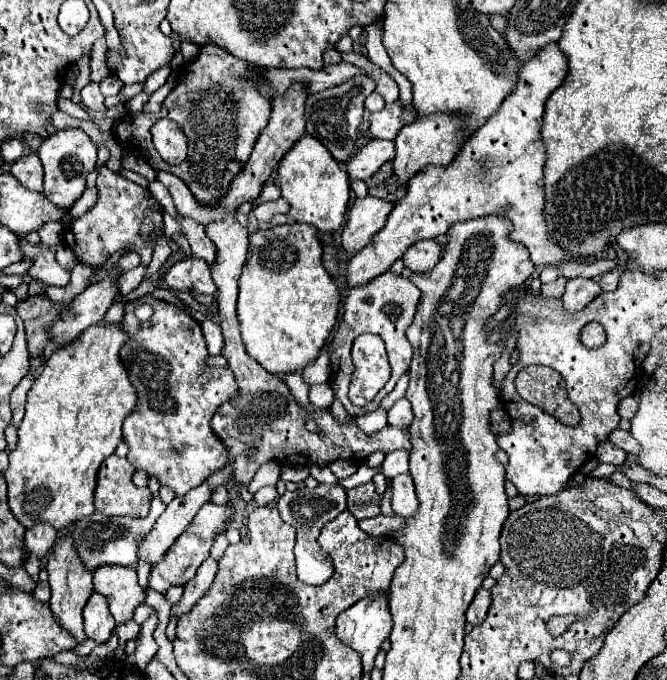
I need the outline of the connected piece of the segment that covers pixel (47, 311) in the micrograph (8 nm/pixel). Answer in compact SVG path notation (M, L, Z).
M29 297L27 301L17 305L17 311L25 323L25 333L27 333L27 345L31 353L31 369L39 369L41 361L39 355L43 353L45 345L49 343L47 339L47 327L55 317L59 315L59 309L65 305L55 305L47 297Z

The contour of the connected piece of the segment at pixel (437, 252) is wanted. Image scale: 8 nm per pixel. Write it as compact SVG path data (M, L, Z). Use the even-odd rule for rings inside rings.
M433 239L413 243L413 245L405 251L405 255L403 255L405 267L411 269L413 273L431 271L431 269L437 265L439 259L441 259L441 247L439 247L439 243L435 243Z

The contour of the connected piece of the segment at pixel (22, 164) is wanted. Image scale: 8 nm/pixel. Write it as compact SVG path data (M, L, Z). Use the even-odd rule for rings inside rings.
M29 153L19 157L13 165L11 165L11 173L27 187L31 189L43 189L43 163L37 157L37 153Z

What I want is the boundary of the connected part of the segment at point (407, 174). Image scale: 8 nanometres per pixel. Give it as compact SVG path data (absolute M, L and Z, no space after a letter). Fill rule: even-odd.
M429 115L429 117L417 117L417 121L413 125L407 125L399 131L397 139L395 139L395 157L393 157L393 173L397 175L397 179L403 183L403 187L407 187L407 183L419 173L423 171L427 165L435 165L435 167L447 167L455 153L459 151L463 143L463 119L457 115Z

